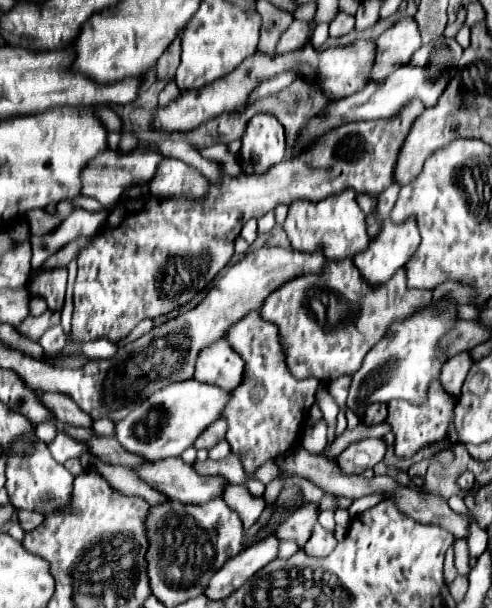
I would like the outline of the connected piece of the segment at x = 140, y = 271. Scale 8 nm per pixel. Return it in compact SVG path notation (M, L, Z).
M411 101L391 119L345 123L337 127L337 131L329 131L329 135L325 135L317 147L309 147L309 155L297 155L297 159L291 161L285 159L261 175L225 175L223 181L219 185L211 185L211 193L197 203L187 199L159 199L153 195L119 201L119 205L111 211L105 227L77 257L79 273L73 289L73 335L79 341L97 341L103 337L121 341L145 317L155 319L159 315L171 313L173 309L179 309L201 289L205 289L207 283L213 281L213 277L229 263L233 255L233 241L241 233L243 223L247 223L251 217L263 217L267 211L273 211L277 203L289 205L291 201L305 197L309 201L321 201L327 195L341 193L347 187L353 187L357 193L377 197L391 183L395 183L393 173L401 145L409 135L411 123L421 115L423 109L423 103Z

